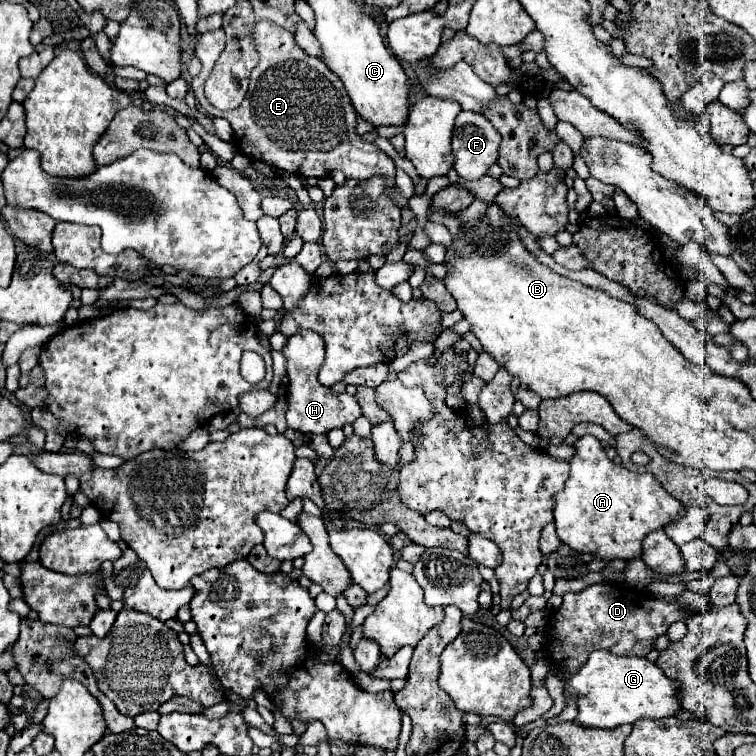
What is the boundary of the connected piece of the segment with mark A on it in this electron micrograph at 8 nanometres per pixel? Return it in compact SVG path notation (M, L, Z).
M584 435L576 445L576 453L570 459L570 477L566 481L566 487L556 495L556 507L554 507L554 523L558 531L558 539L580 553L592 553L596 559L612 561L612 559L624 559L632 561L642 555L642 541L648 533L664 529L668 523L684 515L684 505L676 501L650 473L636 475L622 465L614 465L600 441L592 435Z

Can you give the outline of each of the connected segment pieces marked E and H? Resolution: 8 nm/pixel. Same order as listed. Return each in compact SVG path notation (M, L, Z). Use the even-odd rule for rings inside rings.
M258 23L256 25L256 45L260 51L260 63L252 71L250 89L248 89L242 105L228 113L212 107L208 103L208 99L204 97L204 81L210 77L214 63L218 61L218 55L223 51L225 42L226 37L222 29L204 33L196 39L194 53L202 61L202 73L192 79L192 89L194 89L194 95L200 103L200 107L204 109L204 113L208 113L210 117L224 117L226 121L230 121L230 125L234 129L234 143L238 147L242 147L242 153L246 157L264 161L276 169L282 169L282 171L288 171L288 173L294 173L300 177L318 177L320 179L320 177L328 177L336 169L342 171L346 175L346 179L354 179L354 181L366 181L370 177L384 177L388 183L386 185L388 197L400 209L408 207L408 199L396 187L394 161L384 151L380 151L374 143L362 141L360 135L356 133L356 111L354 111L350 97L348 97L342 81L338 79L338 75L332 73L320 59L310 57L302 47L298 47L298 43L290 35L290 31L284 31L282 27L274 27L274 23Z
M308 329L300 331L288 337L282 353L286 357L286 371L288 371L286 421L290 429L300 431L300 433L326 435L332 429L342 429L344 425L352 425L362 415L360 405L356 403L354 395L346 393L346 399L340 399L338 393L334 393L330 387L324 387L318 381L318 371L324 361L324 341L320 339L320 335Z

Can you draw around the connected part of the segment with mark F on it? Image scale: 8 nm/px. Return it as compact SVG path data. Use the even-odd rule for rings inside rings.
M460 111L454 125L452 151L456 155L454 169L466 179L474 181L486 175L488 167L498 159L500 133L492 123L474 111Z

